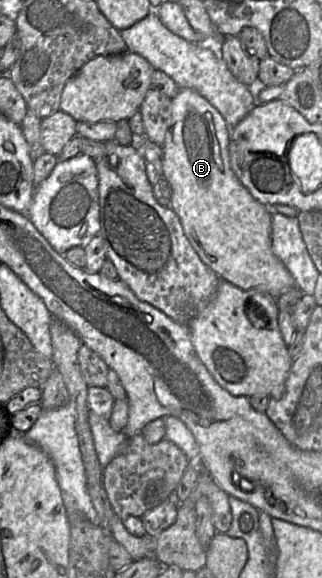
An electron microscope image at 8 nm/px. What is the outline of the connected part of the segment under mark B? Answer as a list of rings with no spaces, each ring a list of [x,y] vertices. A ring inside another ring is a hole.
[[[180,88],[177,95],[172,99],[172,114],[170,127],[166,133],[165,141],[162,145],[163,149],[163,174],[162,178],[166,179],[171,186],[172,195],[170,207],[178,216],[183,231],[191,246],[198,254],[200,259],[210,267],[222,280],[237,286],[242,290],[260,289],[267,291],[273,296],[278,297],[283,291],[290,289],[295,285],[295,280],[281,262],[281,260],[274,254],[271,245],[271,213],[268,207],[255,200],[250,192],[241,184],[236,177],[230,165],[229,157],[229,141],[230,141],[230,128],[219,113],[219,111],[210,104],[198,92],[189,88]]]

